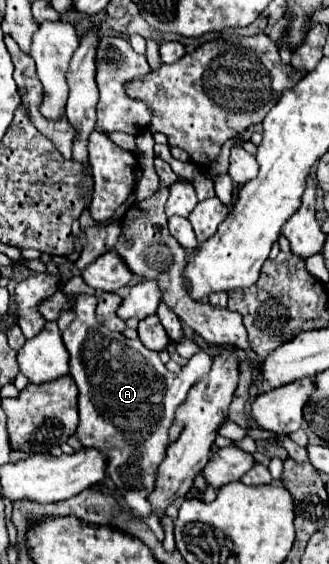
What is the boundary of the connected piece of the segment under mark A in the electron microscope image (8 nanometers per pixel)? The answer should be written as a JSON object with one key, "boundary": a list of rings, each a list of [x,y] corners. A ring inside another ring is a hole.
{"boundary":[[[78,295],[76,297],[76,319],[62,331],[64,345],[70,353],[70,375],[74,383],[78,385],[78,407],[80,407],[80,425],[78,425],[78,437],[84,447],[98,449],[106,457],[106,471],[112,477],[118,491],[124,495],[126,503],[132,507],[132,511],[146,519],[152,513],[152,505],[148,501],[148,495],[152,493],[156,485],[156,471],[160,467],[162,455],[166,453],[170,445],[170,427],[176,417],[176,409],[180,403],[188,397],[192,385],[200,381],[200,377],[208,375],[208,369],[212,367],[212,357],[203,350],[195,354],[180,373],[170,373],[164,363],[160,361],[156,351],[146,349],[138,339],[126,339],[120,331],[110,331],[106,325],[100,325],[94,315],[98,299],[94,295]]]}

